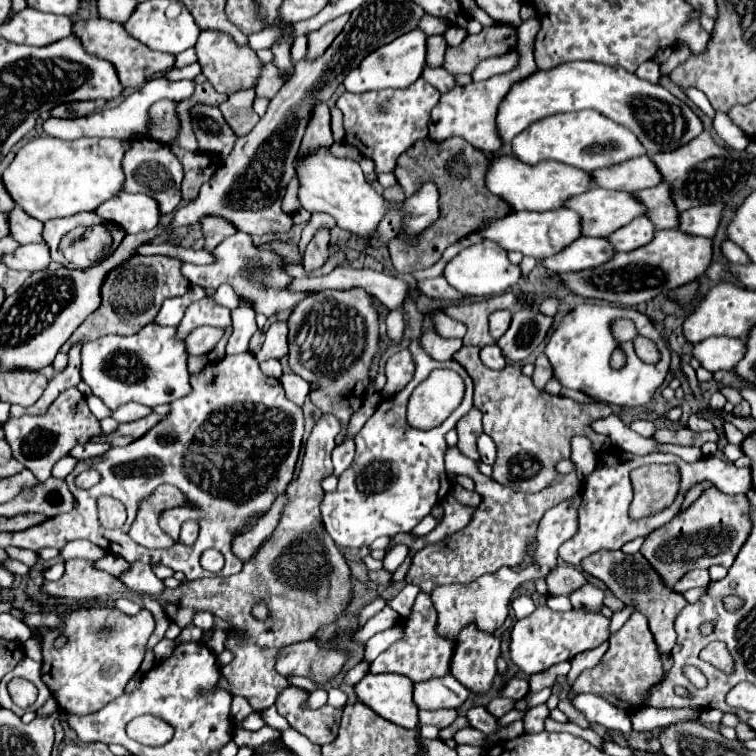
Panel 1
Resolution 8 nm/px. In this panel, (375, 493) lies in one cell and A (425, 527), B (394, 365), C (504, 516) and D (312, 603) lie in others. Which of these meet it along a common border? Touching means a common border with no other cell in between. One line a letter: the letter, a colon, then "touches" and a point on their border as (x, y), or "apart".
A: touches (418, 523)
B: touches (412, 376)
C: touches (443, 462)
D: touches (324, 526)

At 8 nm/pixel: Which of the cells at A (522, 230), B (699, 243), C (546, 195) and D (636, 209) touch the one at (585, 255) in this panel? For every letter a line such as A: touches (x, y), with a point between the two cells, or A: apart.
A: touches (561, 249)
B: touches (589, 268)
C: apart
D: touches (594, 236)

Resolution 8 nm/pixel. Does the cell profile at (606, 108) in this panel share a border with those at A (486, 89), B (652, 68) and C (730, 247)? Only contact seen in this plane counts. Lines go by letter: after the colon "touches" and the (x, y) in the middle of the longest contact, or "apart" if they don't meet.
A: touches (503, 99)
B: touches (645, 79)
C: apart

